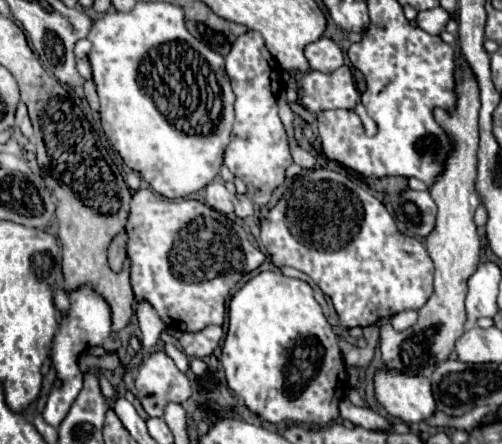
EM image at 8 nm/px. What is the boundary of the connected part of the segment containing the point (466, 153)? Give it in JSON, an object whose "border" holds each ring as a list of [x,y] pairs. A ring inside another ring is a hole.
{"border":[[[468,64],[456,70],[456,112],[434,112],[434,118],[442,124],[442,128],[452,136],[456,148],[448,158],[448,168],[430,188],[432,198],[438,206],[436,228],[432,236],[426,238],[428,254],[434,262],[434,294],[428,302],[418,310],[418,322],[410,330],[396,332],[390,324],[380,326],[380,352],[388,372],[408,374],[408,376],[426,376],[430,378],[434,366],[444,362],[452,352],[456,340],[464,334],[466,326],[466,280],[476,272],[480,262],[480,238],[474,224],[474,212],[480,204],[480,196],[476,192],[476,166],[478,166],[478,110],[480,110],[480,94],[476,88],[476,80],[472,80],[472,72],[468,72]],[[430,358],[434,366],[430,366]]]}

